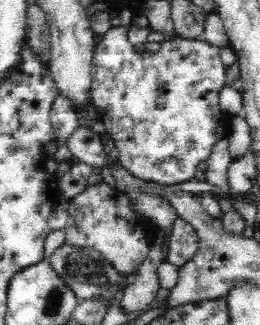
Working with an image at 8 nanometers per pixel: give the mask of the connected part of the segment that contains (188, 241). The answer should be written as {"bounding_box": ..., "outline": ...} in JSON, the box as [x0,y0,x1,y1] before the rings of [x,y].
{"bounding_box":[167,217,199,269],"outline":[[[181,217],[176,218],[169,236],[167,262],[180,269],[196,256],[199,244],[196,229]]]}

